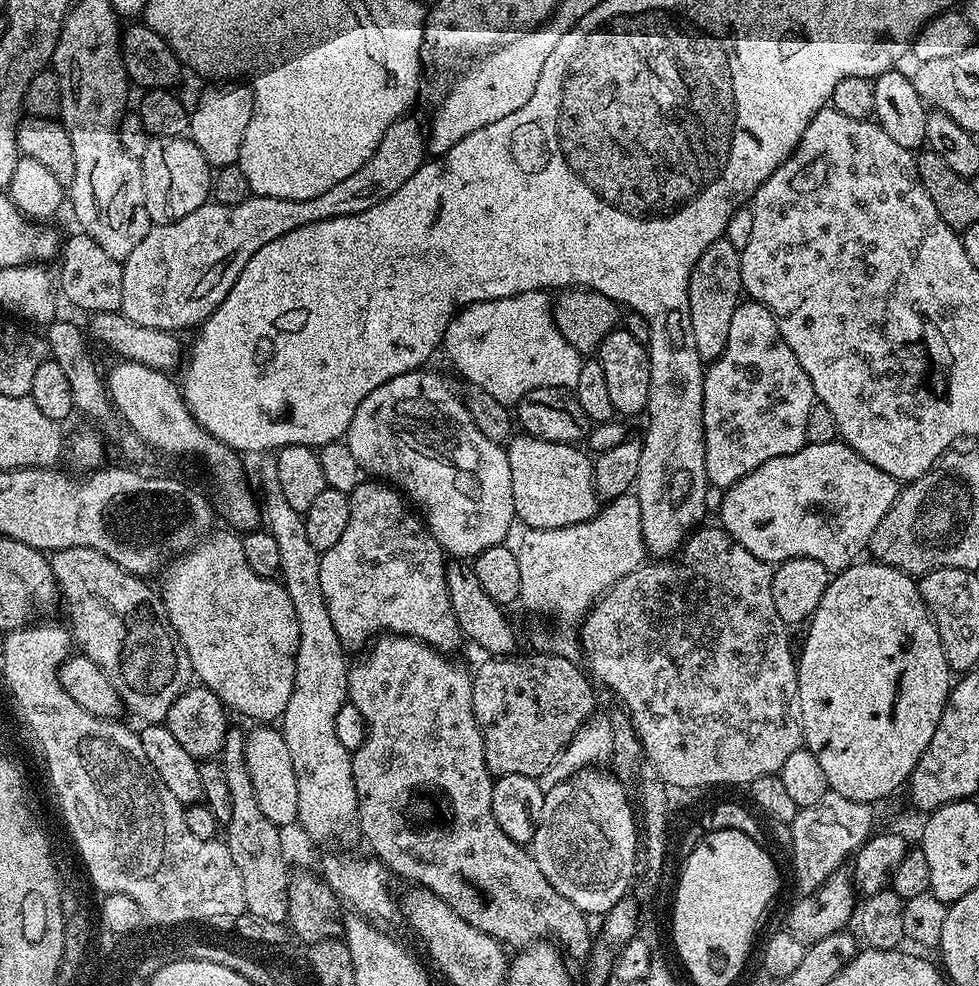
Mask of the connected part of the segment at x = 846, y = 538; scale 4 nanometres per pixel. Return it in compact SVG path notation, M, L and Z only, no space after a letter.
M843 442L835 444L807 443L794 454L782 454L782 458L770 458L770 462L762 462L762 466L758 466L758 470L746 474L746 478L734 482L734 486L730 486L724 492L724 501L720 503L718 509L721 520L719 520L719 523L724 531L729 532L739 544L746 546L746 550L750 550L750 554L754 554L754 558L765 562L779 562L805 556L806 558L814 558L814 562L822 562L822 566L826 566L826 570L830 574L835 574L841 572L847 565L857 563L863 557L860 555L865 555L870 542L870 534L874 534L878 522L882 522L882 518L886 518L886 510L890 510L890 506L895 502L897 495L897 480L890 474L878 470L878 466L866 462L866 458L862 458L862 454L858 454L849 444Z

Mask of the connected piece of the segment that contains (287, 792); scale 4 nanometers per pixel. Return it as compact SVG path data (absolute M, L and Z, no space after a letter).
M256 726L244 737L246 746L246 770L250 770L250 782L254 786L254 798L258 798L258 806L262 814L277 828L287 829L287 824L295 825L300 819L298 814L298 778L294 778L294 761L290 759L290 750L286 746L286 738L276 726Z

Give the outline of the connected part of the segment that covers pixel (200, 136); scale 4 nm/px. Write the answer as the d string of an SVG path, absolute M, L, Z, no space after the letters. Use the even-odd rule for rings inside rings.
M220 82L216 88L208 88L196 100L196 108L191 109L188 122L190 139L202 150L206 162L213 169L227 164L237 163L242 150L242 138L246 138L246 126L250 126L250 118L254 110L252 90L244 82Z

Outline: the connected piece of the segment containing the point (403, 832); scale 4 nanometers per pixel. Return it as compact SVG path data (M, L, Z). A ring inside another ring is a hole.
M381 635L371 641L367 652L368 656L362 657L357 664L355 661L348 669L348 698L354 706L358 706L358 714L362 714L366 729L362 746L352 752L352 777L358 802L358 810L356 811L358 832L359 835L364 835L365 842L372 847L370 849L371 855L379 860L389 873L396 875L397 872L402 879L409 880L407 882L409 885L430 890L438 898L442 898L442 902L449 904L458 914L458 918L470 922L470 926L478 926L478 930L490 934L509 949L519 950L527 948L529 944L549 940L559 945L563 955L569 961L587 961L592 955L594 947L592 932L588 929L589 917L580 912L578 906L574 906L574 902L562 898L562 894L558 894L558 890L554 890L554 886L550 886L546 874L542 874L542 870L538 870L538 862L532 857L531 851L525 845L506 838L506 834L502 834L502 826L498 826L498 822L494 818L494 810L492 809L494 777L486 766L484 734L474 714L472 677L469 669L466 670L462 665L455 664L451 655L442 653L437 648L424 644L421 640L415 640L413 636Z

